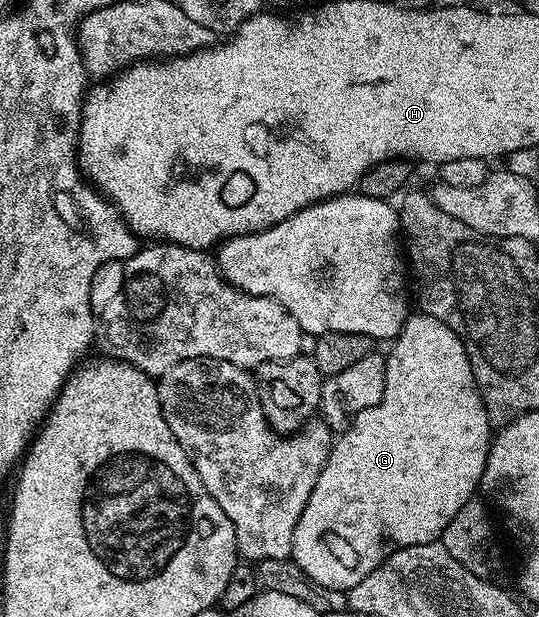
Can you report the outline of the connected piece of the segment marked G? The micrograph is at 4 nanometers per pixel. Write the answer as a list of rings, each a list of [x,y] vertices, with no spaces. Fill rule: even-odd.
[[[421,312],[412,320],[408,329],[396,336],[390,348],[392,350],[387,350],[386,353],[386,387],[382,399],[374,407],[359,413],[352,420],[352,426],[335,438],[326,463],[322,467],[322,475],[318,475],[318,483],[314,483],[314,491],[310,491],[306,511],[302,511],[298,527],[294,527],[291,560],[305,572],[306,576],[322,584],[323,587],[347,591],[362,583],[362,579],[366,579],[366,575],[370,575],[370,571],[380,566],[394,550],[433,545],[435,541],[441,540],[447,534],[452,520],[463,510],[460,508],[468,500],[470,502],[473,500],[476,491],[476,480],[480,465],[483,463],[483,455],[481,438],[477,434],[475,437],[472,429],[479,430],[489,420],[490,414],[484,405],[478,383],[474,379],[474,367],[470,367],[468,349],[462,343],[462,339],[458,339],[458,331],[454,331],[450,323],[442,323],[442,319],[434,319],[428,313]]]

